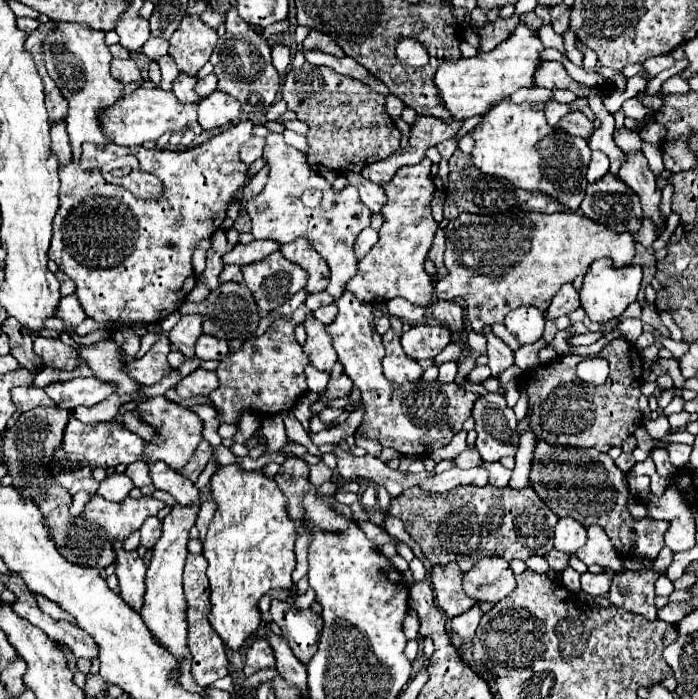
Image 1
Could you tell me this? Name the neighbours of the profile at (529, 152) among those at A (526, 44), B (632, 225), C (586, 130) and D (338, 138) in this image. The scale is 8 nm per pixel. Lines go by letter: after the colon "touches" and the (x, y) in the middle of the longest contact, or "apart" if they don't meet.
A: touches (494, 103)
B: touches (584, 196)
C: touches (570, 133)
D: apart

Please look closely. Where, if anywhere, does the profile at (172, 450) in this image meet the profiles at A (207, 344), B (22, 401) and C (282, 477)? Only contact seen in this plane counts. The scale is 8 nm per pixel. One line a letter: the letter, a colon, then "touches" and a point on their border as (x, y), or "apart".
A: apart
B: apart
C: apart

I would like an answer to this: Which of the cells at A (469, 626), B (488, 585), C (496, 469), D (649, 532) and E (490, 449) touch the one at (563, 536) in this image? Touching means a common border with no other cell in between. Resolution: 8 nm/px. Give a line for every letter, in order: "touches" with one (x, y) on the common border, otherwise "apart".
A: apart
B: apart
C: apart
D: touches (574, 520)
E: apart

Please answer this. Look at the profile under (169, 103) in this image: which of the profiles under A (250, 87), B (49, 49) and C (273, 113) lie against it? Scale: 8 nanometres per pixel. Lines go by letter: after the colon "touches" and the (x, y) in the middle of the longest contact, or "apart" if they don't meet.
A: apart
B: touches (100, 121)
C: apart

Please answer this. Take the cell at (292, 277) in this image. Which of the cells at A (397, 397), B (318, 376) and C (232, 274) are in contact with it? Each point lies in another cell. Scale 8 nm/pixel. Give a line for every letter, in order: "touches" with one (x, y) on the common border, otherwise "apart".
A: apart
B: apart
C: touches (242, 275)

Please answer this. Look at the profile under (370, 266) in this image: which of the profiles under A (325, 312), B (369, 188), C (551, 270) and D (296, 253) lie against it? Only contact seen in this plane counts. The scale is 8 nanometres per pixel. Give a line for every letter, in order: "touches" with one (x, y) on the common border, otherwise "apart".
A: apart
B: touches (386, 196)
C: touches (433, 290)
D: apart

